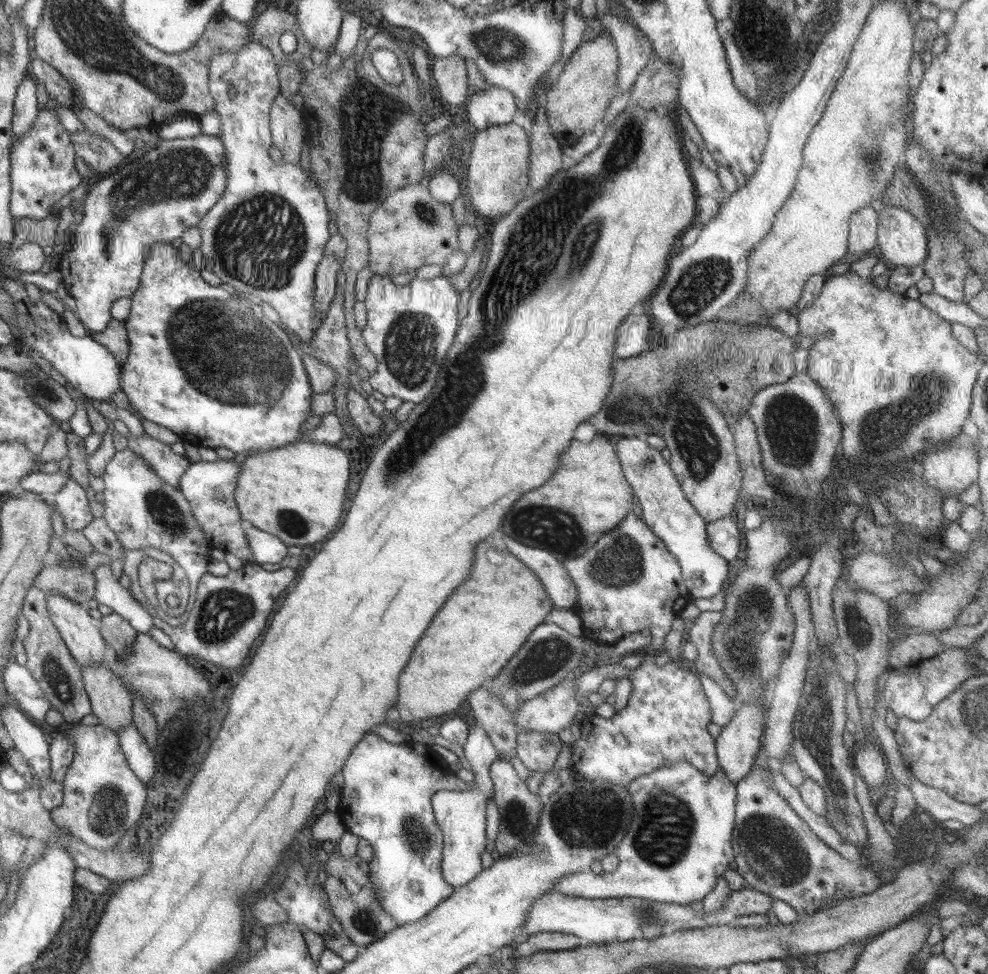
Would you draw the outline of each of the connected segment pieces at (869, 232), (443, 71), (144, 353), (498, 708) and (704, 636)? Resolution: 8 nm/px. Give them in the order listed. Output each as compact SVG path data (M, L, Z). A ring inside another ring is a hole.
M865 206L851 214L849 218L849 254L855 258L863 258L871 254L877 246L877 224L879 214L873 212L871 206Z
M461 56L433 58L429 74L431 74L431 80L435 80L435 86L439 90L443 104L451 108L463 106L469 100L469 94L473 94L469 88L465 58Z
M169 242L149 248L141 288L137 288L137 296L131 296L131 312L123 322L129 338L129 354L121 364L121 394L125 394L131 414L171 430L181 442L191 446L209 450L225 448L233 454L261 454L301 442L305 432L301 432L299 424L311 416L309 406L313 396L305 368L289 338L247 296L227 294L221 286L211 286L199 278L195 270L179 262L169 264L169 254L177 254ZM219 306L223 320L213 312Z
M477 688L477 692L469 696L467 704L473 710L473 718L489 734L489 740L497 748L499 756L505 760L509 760L509 756L515 756L517 726L513 722L513 714L507 712L507 706L497 696L493 696L491 688Z
M701 612L693 620L693 626L687 630L687 638L689 638L689 644L695 646L697 658L691 662L689 668L695 668L701 674L713 678L729 698L735 698L735 686L721 670L721 664L717 662L711 650L711 634L719 624L719 620L721 620L721 612Z

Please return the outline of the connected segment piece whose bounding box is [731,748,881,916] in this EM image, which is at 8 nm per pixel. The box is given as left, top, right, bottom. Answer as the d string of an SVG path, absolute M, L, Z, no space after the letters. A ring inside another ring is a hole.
M759 748L749 776L735 784L737 800L735 800L735 828L731 844L733 844L733 862L737 864L737 874L745 880L745 886L773 900L789 904L799 916L811 916L819 912L821 906L827 906L827 902L831 902L833 898L839 898L841 902L857 896L867 896L877 888L881 888L877 868L869 866L867 862L849 864L847 860L843 860L835 850L827 848L823 840L815 836L815 832L799 818L799 814L795 814L795 810L791 810L787 800L779 796L775 784L771 782L771 768L775 766L769 762L765 750Z

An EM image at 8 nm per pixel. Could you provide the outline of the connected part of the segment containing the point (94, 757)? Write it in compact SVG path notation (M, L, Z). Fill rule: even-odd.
M65 726L59 730L73 744L73 762L65 770L61 788L63 802L51 810L51 820L69 836L79 838L93 850L111 850L111 846L141 818L145 788L121 750L119 736L105 726Z

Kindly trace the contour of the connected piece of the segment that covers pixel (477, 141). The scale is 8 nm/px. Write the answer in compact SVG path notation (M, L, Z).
M513 122L505 126L489 126L471 136L465 154L467 172L461 178L461 188L477 214L493 218L509 214L525 196L529 196L529 134Z

